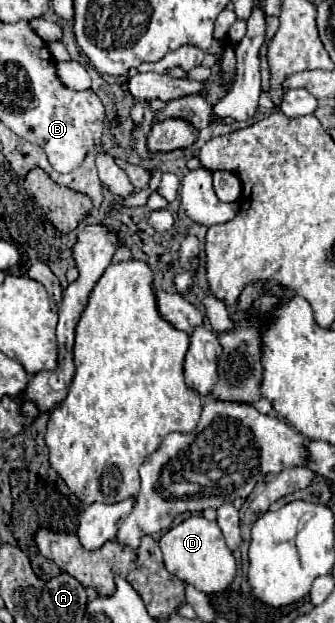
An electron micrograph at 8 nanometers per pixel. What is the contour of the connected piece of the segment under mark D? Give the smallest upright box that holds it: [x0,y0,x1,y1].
[160,516,236,594]

